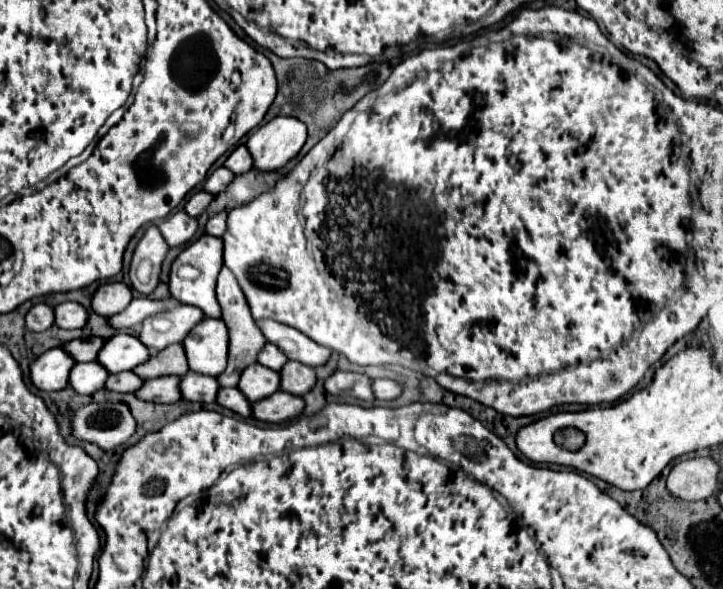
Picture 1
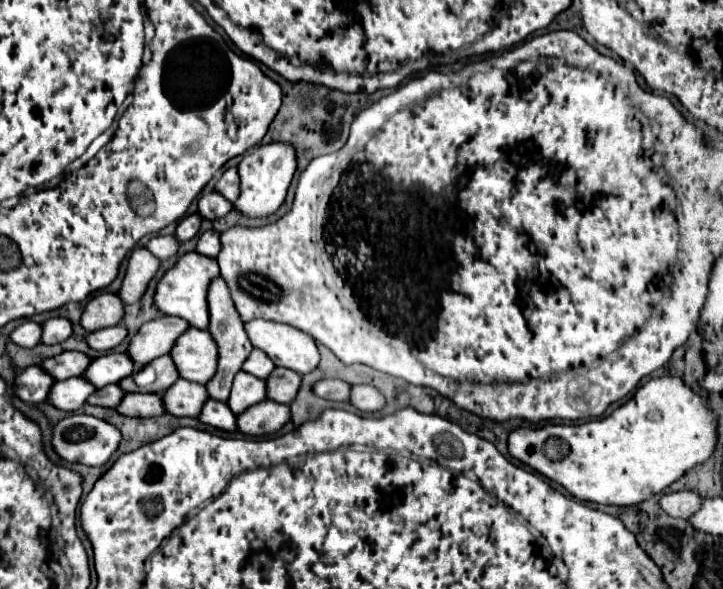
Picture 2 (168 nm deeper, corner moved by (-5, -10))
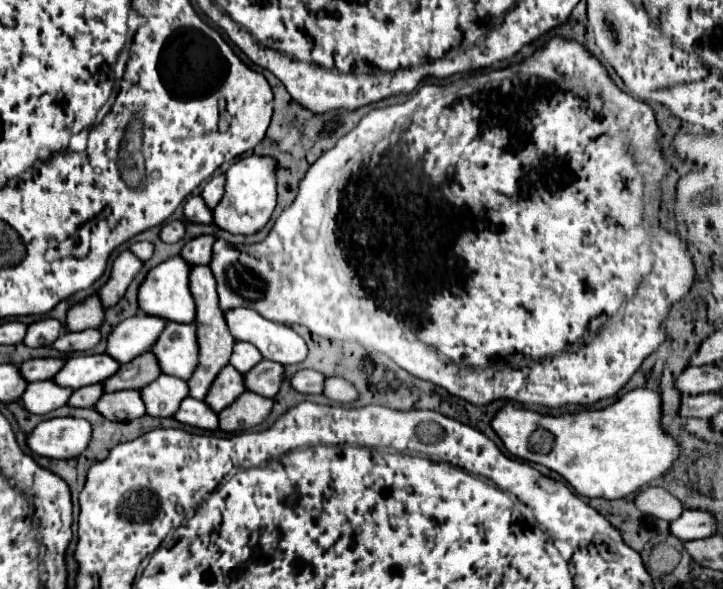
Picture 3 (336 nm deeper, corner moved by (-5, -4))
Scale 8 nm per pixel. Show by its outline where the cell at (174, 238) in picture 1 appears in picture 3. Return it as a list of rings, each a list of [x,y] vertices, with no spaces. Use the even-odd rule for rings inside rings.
[[[140,241],[140,243],[132,243],[130,247],[128,247],[140,261],[148,261],[150,257],[152,257],[152,253],[154,253],[154,247],[152,247],[152,243],[148,243],[148,241]]]

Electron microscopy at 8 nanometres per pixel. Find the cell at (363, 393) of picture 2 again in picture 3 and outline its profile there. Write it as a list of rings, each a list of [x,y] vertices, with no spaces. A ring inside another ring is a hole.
[[[336,377],[324,379],[324,391],[322,393],[328,399],[338,401],[338,403],[350,403],[350,401],[358,399],[358,391],[354,389],[354,385],[350,385],[344,379],[336,379]]]

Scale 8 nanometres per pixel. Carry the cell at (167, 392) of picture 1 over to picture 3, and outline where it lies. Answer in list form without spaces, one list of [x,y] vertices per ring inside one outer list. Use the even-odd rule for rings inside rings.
[[[116,391],[102,395],[94,409],[110,421],[132,421],[146,413],[138,391]]]

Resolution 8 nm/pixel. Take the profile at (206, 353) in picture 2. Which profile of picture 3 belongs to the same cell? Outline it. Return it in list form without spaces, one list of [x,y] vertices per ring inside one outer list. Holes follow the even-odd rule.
[[[168,323],[150,353],[154,353],[160,371],[180,379],[188,379],[196,367],[196,333],[194,325]]]

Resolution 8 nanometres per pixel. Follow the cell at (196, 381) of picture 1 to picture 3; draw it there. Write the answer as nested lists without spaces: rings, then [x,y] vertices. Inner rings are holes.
[[[160,375],[144,389],[140,397],[146,405],[146,413],[152,417],[172,417],[184,397],[188,397],[188,385],[172,375]]]

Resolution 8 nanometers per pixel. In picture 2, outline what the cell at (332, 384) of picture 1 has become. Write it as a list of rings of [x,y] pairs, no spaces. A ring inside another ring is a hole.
[[[322,379],[314,385],[314,393],[322,399],[330,401],[350,401],[350,389],[352,385],[342,379]]]

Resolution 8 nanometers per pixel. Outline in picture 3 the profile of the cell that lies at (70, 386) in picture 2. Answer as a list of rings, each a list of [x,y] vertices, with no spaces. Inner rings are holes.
[[[38,381],[38,383],[26,385],[22,393],[22,407],[34,415],[46,415],[62,407],[70,395],[72,395],[72,389],[68,387],[60,387],[54,381]]]

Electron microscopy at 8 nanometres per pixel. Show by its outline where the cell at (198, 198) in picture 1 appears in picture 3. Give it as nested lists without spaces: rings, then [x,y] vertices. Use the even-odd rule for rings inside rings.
[[[172,221],[172,223],[166,223],[160,231],[160,239],[164,243],[176,243],[180,241],[184,235],[184,223],[182,221]]]

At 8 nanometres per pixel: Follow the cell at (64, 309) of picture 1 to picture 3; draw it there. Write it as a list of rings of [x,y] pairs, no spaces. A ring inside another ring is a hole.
[[[40,319],[32,325],[28,325],[28,331],[26,331],[26,337],[22,343],[28,347],[46,347],[46,345],[52,345],[52,341],[56,341],[60,331],[62,331],[60,321]]]

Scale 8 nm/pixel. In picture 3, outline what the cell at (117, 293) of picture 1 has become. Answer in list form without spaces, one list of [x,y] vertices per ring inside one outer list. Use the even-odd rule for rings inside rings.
[[[96,295],[88,297],[82,303],[76,303],[66,313],[66,329],[68,331],[84,331],[98,329],[104,321],[104,307]]]

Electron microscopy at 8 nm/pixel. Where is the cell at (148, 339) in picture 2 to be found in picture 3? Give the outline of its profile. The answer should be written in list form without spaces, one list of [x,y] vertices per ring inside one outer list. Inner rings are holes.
[[[134,315],[118,323],[106,341],[106,353],[118,363],[128,363],[136,355],[148,351],[152,341],[164,329],[166,321],[148,315]]]

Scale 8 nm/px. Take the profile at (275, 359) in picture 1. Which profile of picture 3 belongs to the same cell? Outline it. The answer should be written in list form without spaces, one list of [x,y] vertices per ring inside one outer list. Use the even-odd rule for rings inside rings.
[[[236,341],[232,355],[230,355],[230,363],[236,371],[246,373],[248,369],[252,369],[252,365],[256,365],[258,361],[262,361],[258,349],[252,343],[244,343],[244,341]]]

